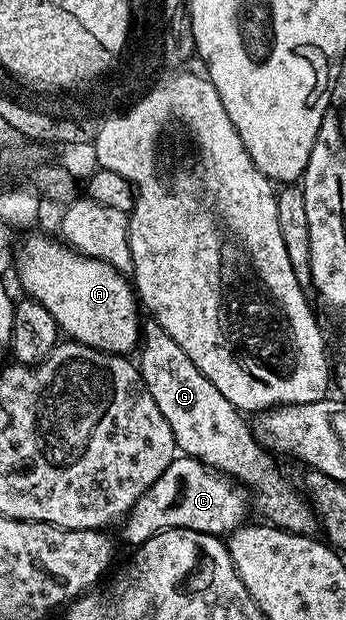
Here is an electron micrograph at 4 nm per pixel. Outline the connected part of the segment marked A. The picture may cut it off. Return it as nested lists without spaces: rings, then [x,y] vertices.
[[[27,233],[26,239],[16,246],[16,268],[18,264],[18,282],[25,293],[34,298],[48,312],[52,312],[52,320],[56,320],[59,331],[67,339],[102,350],[106,354],[129,355],[130,349],[140,342],[140,322],[138,326],[138,310],[140,302],[131,279],[106,262],[87,258],[78,250],[71,248],[65,241],[57,237],[49,238],[46,234]]]

